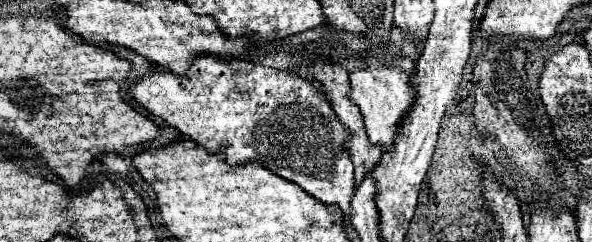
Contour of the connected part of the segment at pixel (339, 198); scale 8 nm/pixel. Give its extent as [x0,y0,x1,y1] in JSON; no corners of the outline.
[130,54,356,216]

